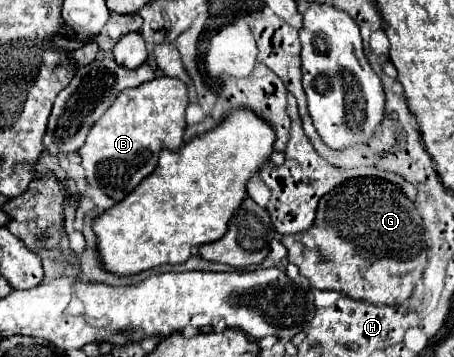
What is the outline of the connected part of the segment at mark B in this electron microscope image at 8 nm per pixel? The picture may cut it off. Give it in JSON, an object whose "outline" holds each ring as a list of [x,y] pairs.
{"outline":[[[156,77],[136,89],[126,89],[100,117],[80,147],[82,167],[92,187],[102,189],[114,201],[122,201],[134,187],[148,177],[162,149],[178,151],[186,129],[184,109],[188,105],[186,85],[172,77]]]}

